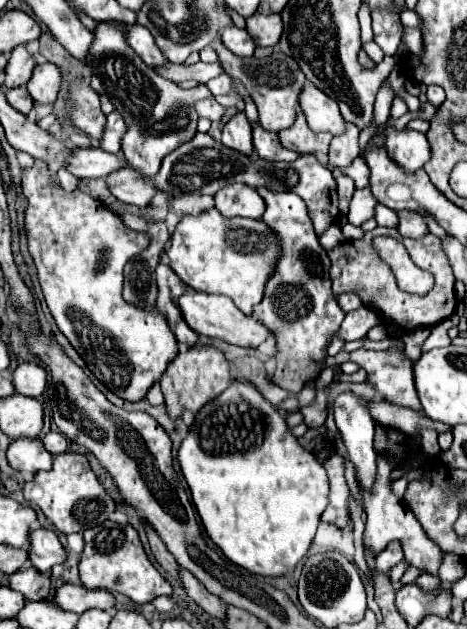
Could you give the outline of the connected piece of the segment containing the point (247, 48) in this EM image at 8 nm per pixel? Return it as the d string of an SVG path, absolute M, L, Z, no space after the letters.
M229 26L223 30L221 34L221 42L227 50L231 50L235 56L239 58L251 58L253 56L253 50L255 50L255 44L253 40L249 38L247 30L239 30L237 26Z

